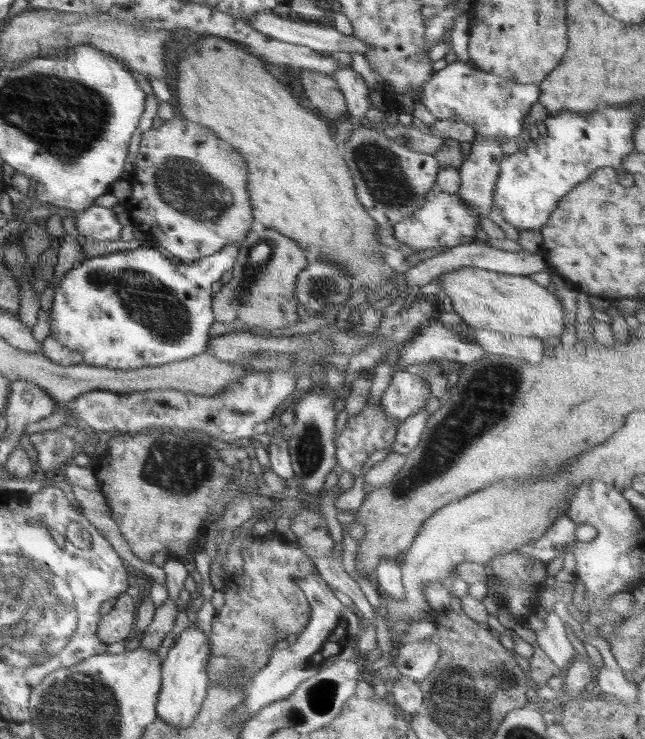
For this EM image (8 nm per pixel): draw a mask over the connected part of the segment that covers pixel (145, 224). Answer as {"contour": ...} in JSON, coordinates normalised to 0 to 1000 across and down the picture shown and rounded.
{"contour":[[[270,157],[267,162],[253,164],[245,173],[222,179],[206,225],[200,242],[205,263],[192,272],[194,286],[217,314],[233,319],[229,323],[239,325],[242,333],[257,336],[267,346],[274,346],[279,356],[298,357],[357,329],[378,327],[384,314],[391,314],[400,302],[381,260],[381,217],[357,195],[310,168],[276,162]]]}

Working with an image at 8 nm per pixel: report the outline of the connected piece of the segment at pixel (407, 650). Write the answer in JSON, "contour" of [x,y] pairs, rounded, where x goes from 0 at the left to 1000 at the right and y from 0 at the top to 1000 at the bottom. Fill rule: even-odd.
{"contour":[[[670,865],[616,871],[617,886],[609,899],[620,912],[656,922],[673,907],[681,890],[681,877]]]}

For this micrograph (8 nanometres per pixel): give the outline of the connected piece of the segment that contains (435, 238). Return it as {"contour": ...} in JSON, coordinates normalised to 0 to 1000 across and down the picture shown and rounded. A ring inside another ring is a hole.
{"contour":[[[664,260],[659,276],[637,295],[620,298],[611,303],[611,321],[623,329],[639,334],[645,342],[657,341],[664,336],[733,329],[738,321],[744,296],[741,296],[716,273],[709,263]]]}

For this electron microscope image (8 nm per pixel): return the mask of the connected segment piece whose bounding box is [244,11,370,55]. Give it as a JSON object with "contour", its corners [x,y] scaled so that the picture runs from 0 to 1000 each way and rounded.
{"contour":[[[422,15],[416,16],[397,16],[388,20],[384,26],[378,27],[384,34],[388,34],[394,41],[417,49],[419,51],[450,58],[460,60],[462,62],[478,64],[484,68],[493,69],[495,72],[502,70],[549,70],[549,73],[567,73],[574,64],[571,58],[549,50],[547,47],[536,49],[524,43],[524,38],[519,35],[499,37],[490,34],[481,27],[473,27],[459,23],[437,23],[428,22]]]}

